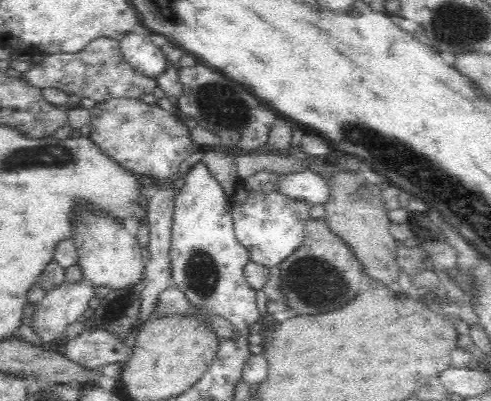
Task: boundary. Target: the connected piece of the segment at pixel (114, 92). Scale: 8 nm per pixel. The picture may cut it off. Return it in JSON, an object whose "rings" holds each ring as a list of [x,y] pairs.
{"rings":[[[110,38],[93,39],[82,51],[75,54],[44,54],[41,63],[32,64],[32,68],[22,74],[20,80],[40,90],[54,88],[69,96],[88,98],[97,103],[111,98],[140,100],[144,94],[152,95],[158,87],[157,80],[135,71],[123,59],[119,42]]]}

